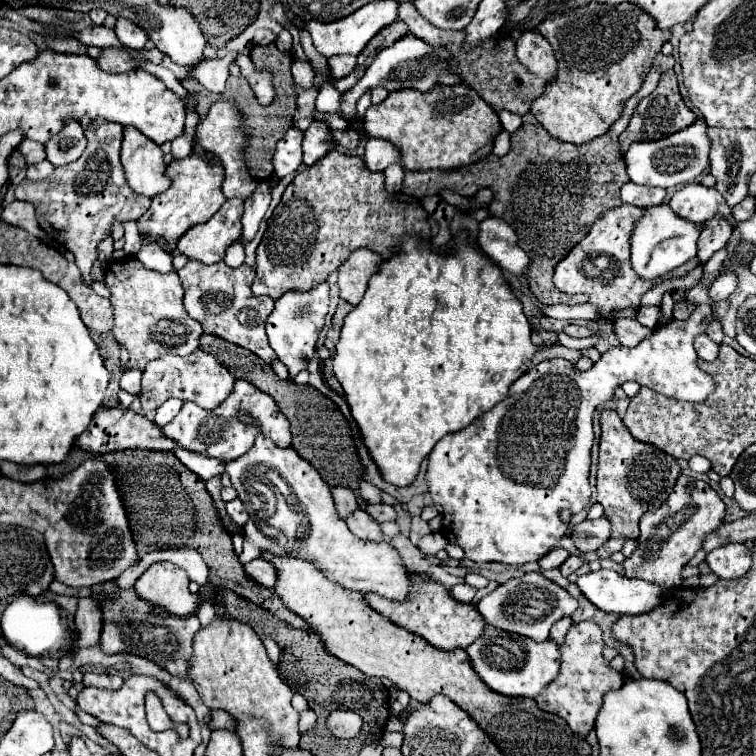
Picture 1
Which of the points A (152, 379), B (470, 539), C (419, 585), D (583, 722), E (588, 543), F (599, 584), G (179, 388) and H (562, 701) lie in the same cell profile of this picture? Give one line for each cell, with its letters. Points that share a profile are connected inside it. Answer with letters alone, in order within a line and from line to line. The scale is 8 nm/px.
A G
B
C
D H
E
F

